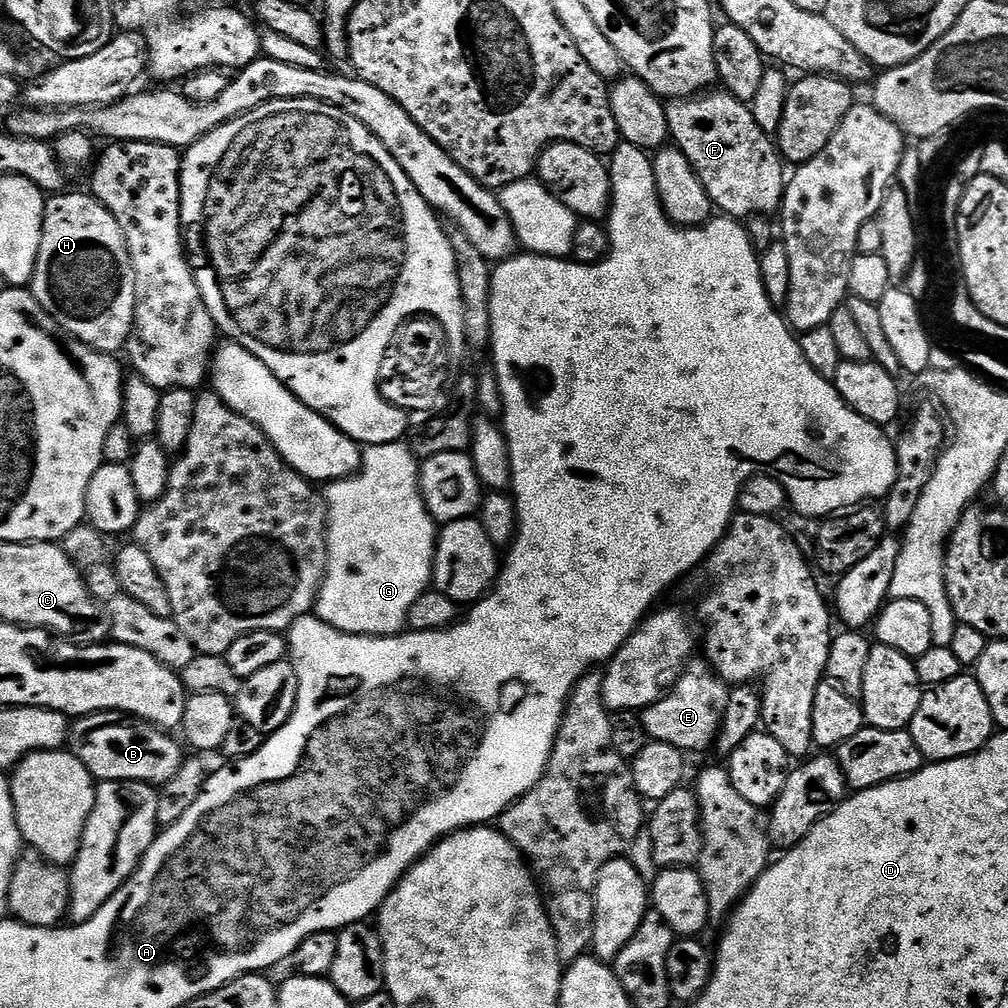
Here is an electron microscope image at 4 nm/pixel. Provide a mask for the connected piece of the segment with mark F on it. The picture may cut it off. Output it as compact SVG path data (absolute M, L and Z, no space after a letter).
M708 90L699 98L673 100L667 105L667 110L669 137L674 141L675 147L680 148L686 158L690 158L690 166L694 166L702 186L706 186L706 194L710 194L713 209L733 218L763 216L779 209L784 202L786 164L773 137L766 131L765 125L757 120L749 105L735 100L726 91Z

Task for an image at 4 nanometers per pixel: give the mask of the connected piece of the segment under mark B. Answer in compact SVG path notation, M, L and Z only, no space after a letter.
M147 722L137 723L137 728L131 728L128 724L104 724L101 728L92 728L84 737L73 735L70 740L72 755L80 757L82 766L91 774L92 779L99 782L102 780L137 780L139 784L162 786L174 778L186 759L185 749L181 741L175 740L175 735L161 730Z

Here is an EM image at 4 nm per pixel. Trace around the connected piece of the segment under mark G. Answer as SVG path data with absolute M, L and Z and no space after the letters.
M404 442L365 447L360 471L343 480L333 480L322 495L328 505L328 571L320 583L315 615L351 636L394 636L405 631L410 606L433 583L432 564L436 561L438 539L438 525L420 493L420 469L411 447Z

